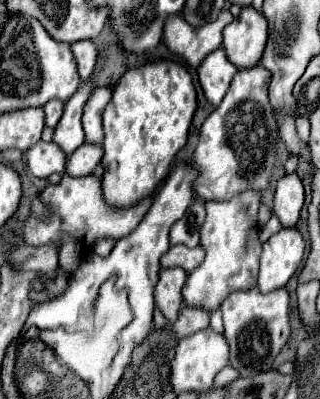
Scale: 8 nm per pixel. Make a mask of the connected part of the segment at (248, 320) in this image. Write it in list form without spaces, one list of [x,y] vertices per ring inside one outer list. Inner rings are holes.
[[[257,287],[247,291],[229,293],[221,303],[225,339],[229,343],[229,363],[241,377],[255,377],[271,369],[271,363],[279,355],[289,337],[289,295],[285,289],[261,293]]]

